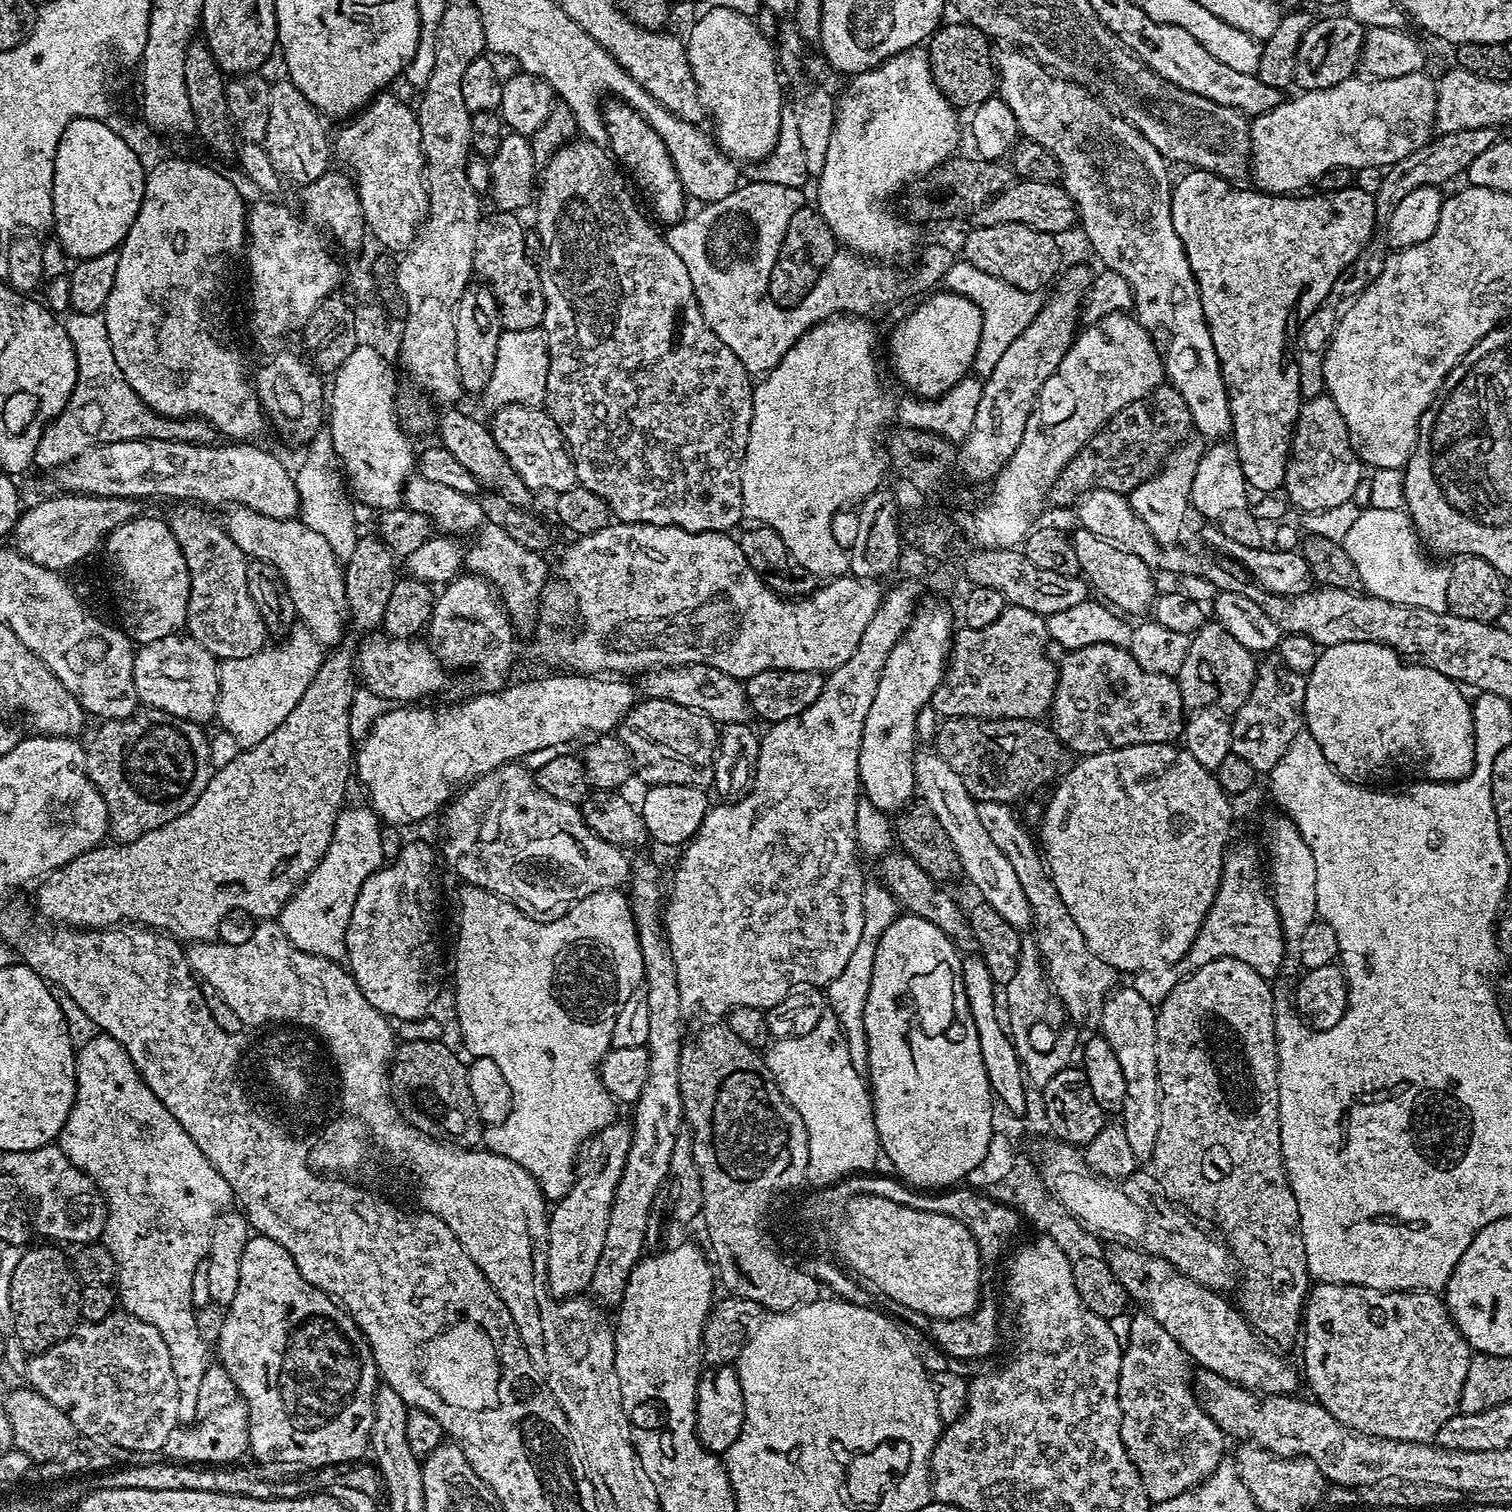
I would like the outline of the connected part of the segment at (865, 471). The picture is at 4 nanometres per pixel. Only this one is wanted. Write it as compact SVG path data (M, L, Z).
M833 318L820 321L806 334L802 334L802 338L798 338L798 342L794 342L794 346L786 350L782 362L778 362L778 366L774 366L774 370L767 372L761 379L764 381L761 384L759 381L752 389L750 438L746 442L746 454L742 462L742 502L745 517L749 521L759 522L765 528L773 528L782 538L782 542L786 542L794 559L806 566L806 570L813 572L817 578L835 578L848 572L848 553L845 545L840 545L832 533L832 519L835 518L836 511L847 504L855 505L864 501L871 492L875 492L885 483L886 448L882 443L882 436L880 440L880 431L883 430L884 424L893 423L897 415L897 401L884 389L884 384L880 381L880 368L876 365L876 352L872 349L876 344L876 332L868 323L864 318Z

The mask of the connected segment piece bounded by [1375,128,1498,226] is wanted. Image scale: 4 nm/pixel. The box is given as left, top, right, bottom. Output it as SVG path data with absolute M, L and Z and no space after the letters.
M1467 128L1457 132L1446 132L1429 139L1427 144L1414 150L1398 163L1391 165L1384 172L1382 186L1378 186L1378 194L1375 196L1377 225L1387 225L1390 214L1394 214L1398 202L1402 202L1402 198L1406 198L1406 194L1410 194L1410 190L1418 190L1422 186L1440 188L1447 180L1454 179L1459 172L1460 175L1467 173L1474 158L1495 144L1497 140L1496 128Z

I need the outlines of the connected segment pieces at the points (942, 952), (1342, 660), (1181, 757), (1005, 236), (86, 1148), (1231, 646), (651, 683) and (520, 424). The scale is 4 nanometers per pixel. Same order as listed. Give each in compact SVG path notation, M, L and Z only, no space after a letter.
M911 914L897 915L895 922L882 934L876 943L872 977L870 978L870 994L866 998L864 1025L866 1026L866 1042L868 1043L867 1079L870 1081L872 1098L872 1117L878 1130L880 1150L885 1161L892 1163L891 1171L905 1184L921 1190L944 1190L949 1186L961 1183L986 1158L986 1150L992 1141L994 1125L992 1125L992 1104L994 1095L990 1082L987 1081L986 1069L982 1064L982 1054L979 1053L978 1030L975 1029L974 1018L963 989L963 974L961 972L962 956L955 944L942 929L926 922L921 916Z
M1342 642L1341 644L1327 645L1319 653L1317 661L1314 662L1312 672L1306 676L1306 694L1304 695L1304 718L1303 723L1306 730L1322 746L1322 754L1326 754L1326 762L1335 772L1341 773L1345 780L1367 785L1376 776L1376 771L1381 768L1384 772L1396 772L1399 768L1409 768L1417 772L1417 777L1425 780L1461 780L1469 776L1474 766L1476 757L1476 743L1474 742L1474 718L1472 717L1472 706L1469 697L1464 697L1465 689L1457 684L1455 680L1446 678L1446 674L1438 674L1438 670L1429 668L1423 662L1412 662L1407 664L1405 657L1378 642Z
M1175 743L1131 744L1118 750L1077 759L1052 790L1052 797L1044 808L1040 838L1038 834L1039 843L1042 845L1042 859L1048 869L1048 877L1054 882L1066 910L1070 910L1070 918L1074 918L1082 938L1088 943L1088 949L1098 954L1102 962L1106 962L1120 974L1124 972L1151 974L1155 968L1177 964L1186 954L1186 950L1190 950L1218 894L1220 875L1224 872L1224 857L1230 844L1228 831L1234 823L1232 801L1224 793L1222 786L1218 786L1215 775L1202 766L1202 763L1198 762L1198 759L1194 758L1185 747L1177 746Z
M1020 223L970 228L962 244L963 259L983 273L991 274L1027 292L1040 292L1055 281L1062 268L1055 233L1034 230Z
M96 1035L86 1045L81 1046L76 1053L76 1101L60 1131L58 1147L68 1155L70 1162L78 1170L84 1172L93 1181L107 1204L108 1217L105 1222L102 1243L110 1250L110 1254L116 1263L115 1283L118 1285L119 1307L127 1315L136 1316L142 1322L154 1326L154 1330L158 1330L158 1334L162 1334L163 1341L169 1347L170 1358L173 1359L176 1368L182 1373L183 1395L188 1398L195 1397L209 1357L207 1358L208 1352L204 1349L204 1340L200 1337L200 1328L196 1325L198 1312L191 1302L191 1282L198 1262L208 1254L208 1243L210 1242L213 1222L216 1221L216 1217L221 1212L231 1205L228 1203L233 1203L234 1197L231 1186L226 1182L226 1178L222 1178L222 1174L218 1174L218 1170L214 1170L214 1166L210 1166L210 1162L202 1154L202 1150L198 1150L198 1146L194 1146L194 1138L190 1138L190 1134L186 1134L186 1130L174 1118L174 1114L170 1114L170 1110L166 1110L166 1106L162 1106L162 1102L158 1102L158 1098L150 1090L150 1086L144 1084L144 1079L140 1077L140 1072L134 1066L130 1054L113 1036Z
M1205 622L1188 641L1186 662L1182 662L1178 677L1185 709L1211 709L1215 706L1225 713L1234 714L1244 705L1246 698L1250 698L1250 690L1254 690L1257 667L1257 657L1246 650L1242 642L1226 634L1222 625Z
M678 664L649 671L643 677L643 695L650 700L665 700L678 706L686 706L708 716L717 725L743 724L749 719L750 709L744 693L744 685L730 674L705 664Z
M507 404L493 416L496 417L490 420L490 427L494 442L498 442L498 450L506 454L522 482L537 489L553 488L556 494L577 487L576 463L572 460L572 453L568 451L565 438L554 418L550 418L543 407Z

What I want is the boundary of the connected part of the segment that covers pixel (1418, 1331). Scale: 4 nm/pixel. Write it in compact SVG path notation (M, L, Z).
M1317 1283L1315 1287L1309 1291L1306 1297L1306 1303L1302 1309L1302 1326L1310 1326L1312 1332L1312 1324L1322 1324L1326 1328L1330 1328L1334 1332L1334 1336L1302 1336L1302 1346L1304 1346L1304 1368L1302 1367L1302 1376L1312 1387L1311 1395L1314 1397L1316 1403L1322 1405L1326 1411L1335 1418L1338 1422L1342 1422L1347 1428L1352 1429L1353 1432L1360 1432L1363 1436L1376 1436L1379 1440L1418 1440L1421 1442L1431 1441L1438 1434L1438 1430L1442 1430L1442 1426L1452 1416L1455 1416L1460 1407L1460 1395L1462 1394L1462 1382L1466 1382L1466 1370L1470 1370L1470 1362L1473 1358L1473 1351L1469 1348L1466 1338L1458 1330L1456 1323L1452 1321L1452 1315L1448 1313L1448 1305L1444 1303L1443 1299L1434 1292L1383 1292L1382 1290L1374 1290L1366 1286L1354 1286L1353 1284L1321 1284Z

